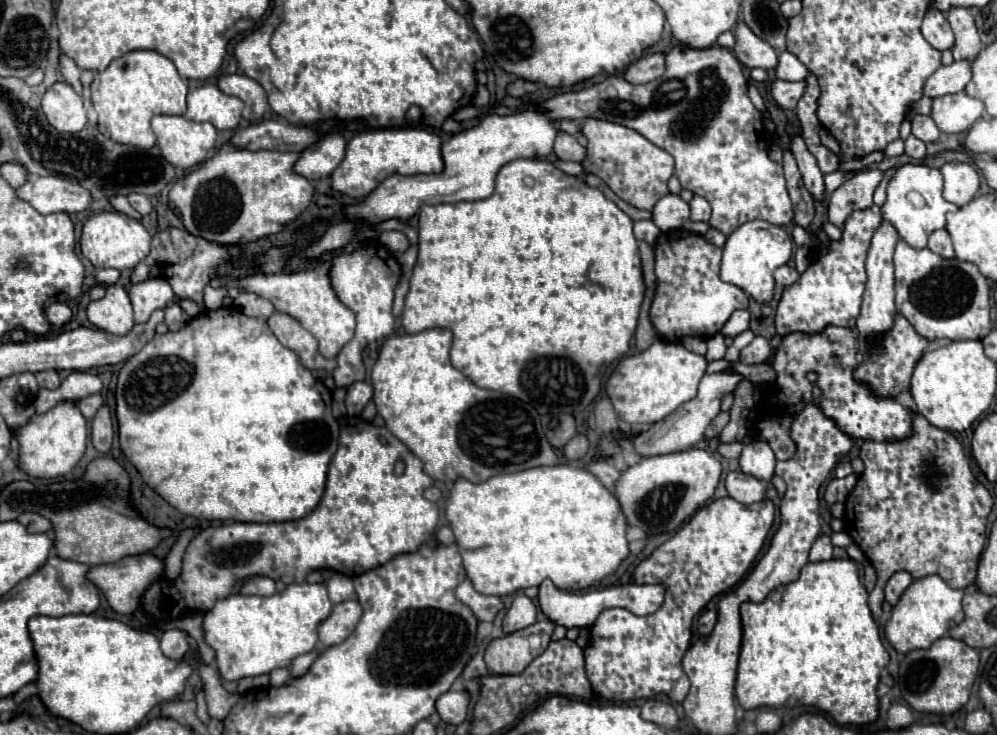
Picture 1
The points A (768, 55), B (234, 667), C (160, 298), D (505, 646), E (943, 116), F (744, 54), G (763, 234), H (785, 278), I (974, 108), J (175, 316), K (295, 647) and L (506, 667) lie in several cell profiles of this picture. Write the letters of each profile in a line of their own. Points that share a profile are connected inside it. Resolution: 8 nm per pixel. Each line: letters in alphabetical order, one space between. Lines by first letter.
A F
B K
C
D L
E I
G
H
J

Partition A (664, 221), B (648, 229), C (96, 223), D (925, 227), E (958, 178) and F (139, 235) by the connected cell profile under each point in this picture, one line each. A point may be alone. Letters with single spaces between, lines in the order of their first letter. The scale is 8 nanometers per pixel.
A
B
C F
D
E

